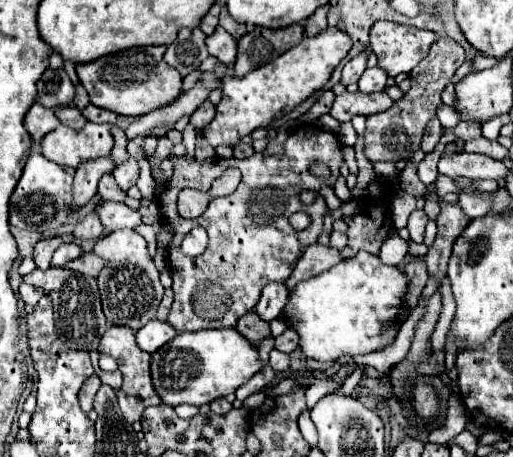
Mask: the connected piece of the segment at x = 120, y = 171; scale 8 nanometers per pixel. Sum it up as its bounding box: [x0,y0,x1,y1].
[113,158,139,192]

